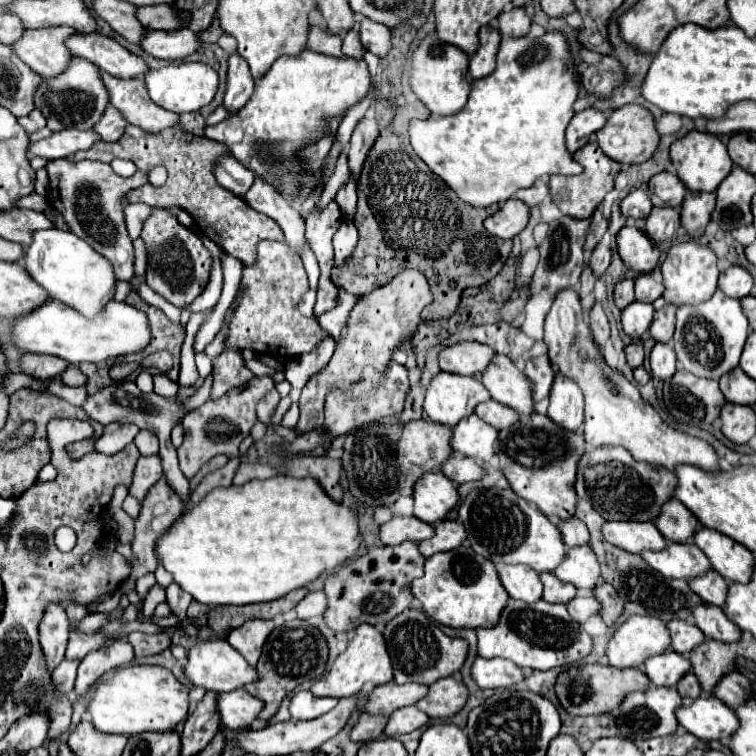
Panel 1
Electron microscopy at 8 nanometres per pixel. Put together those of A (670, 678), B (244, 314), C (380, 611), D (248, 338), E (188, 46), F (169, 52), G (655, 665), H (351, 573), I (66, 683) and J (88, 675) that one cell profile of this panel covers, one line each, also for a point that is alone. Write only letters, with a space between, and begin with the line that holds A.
A G
B D
C H
E F
I
J

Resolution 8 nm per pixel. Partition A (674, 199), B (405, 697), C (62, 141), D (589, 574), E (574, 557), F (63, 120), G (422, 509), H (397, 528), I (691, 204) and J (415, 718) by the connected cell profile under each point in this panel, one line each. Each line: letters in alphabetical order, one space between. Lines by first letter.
A
B
C
D E
F
G
H
I
J

